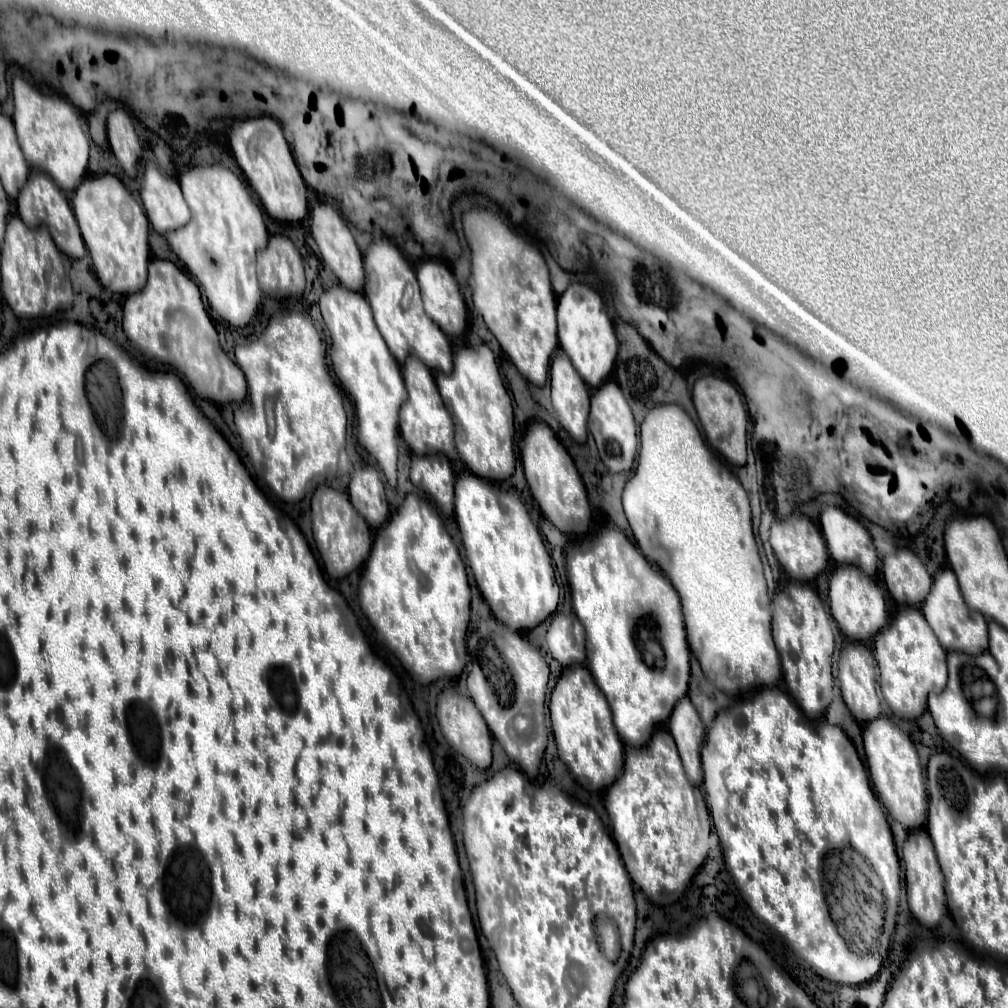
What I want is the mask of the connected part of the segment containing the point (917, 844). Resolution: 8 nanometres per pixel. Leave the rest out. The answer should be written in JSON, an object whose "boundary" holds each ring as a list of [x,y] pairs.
{"boundary":[[[916,828],[916,832],[908,834],[908,840],[902,848],[904,870],[906,870],[906,888],[908,888],[908,904],[914,918],[928,926],[936,928],[940,918],[946,914],[946,896],[944,896],[944,874],[940,872],[940,864],[936,860],[936,852],[932,848],[932,840],[926,828]]]}

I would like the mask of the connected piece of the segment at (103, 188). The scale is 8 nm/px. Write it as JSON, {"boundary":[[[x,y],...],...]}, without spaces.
{"boundary":[[[112,174],[86,176],[72,196],[72,210],[100,284],[120,294],[140,292],[148,280],[150,228],[142,206],[132,198],[126,186]]]}

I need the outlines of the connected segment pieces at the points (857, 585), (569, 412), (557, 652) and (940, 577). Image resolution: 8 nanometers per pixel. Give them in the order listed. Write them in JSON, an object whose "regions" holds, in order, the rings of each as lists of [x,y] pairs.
{"regions":[[[[848,564],[836,566],[830,576],[830,610],[844,636],[860,642],[870,642],[886,620],[884,594],[872,576],[864,576],[860,568],[848,568]]],[[[558,352],[550,368],[552,380],[552,406],[558,414],[560,424],[570,432],[576,442],[586,442],[586,424],[590,412],[590,390],[576,368],[572,368],[570,358]]],[[[556,614],[546,632],[546,642],[550,654],[562,664],[584,664],[586,648],[584,648],[584,626],[578,616],[572,614]]],[[[950,568],[940,570],[934,576],[932,592],[928,594],[928,600],[924,600],[924,604],[920,606],[920,610],[926,616],[930,628],[938,636],[940,644],[944,646],[944,650],[960,650],[960,652],[968,652],[968,654],[978,654],[978,652],[982,652],[982,650],[988,648],[986,618],[980,616],[980,612],[972,612],[964,604],[964,598],[962,598],[956,574]]]]}

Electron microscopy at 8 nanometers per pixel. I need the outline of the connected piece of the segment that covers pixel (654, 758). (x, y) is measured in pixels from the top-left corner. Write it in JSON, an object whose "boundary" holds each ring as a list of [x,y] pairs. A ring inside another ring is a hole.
{"boundary":[[[658,728],[644,748],[626,748],[622,774],[606,792],[614,840],[634,884],[660,906],[676,902],[710,850],[710,814],[678,756],[670,732]]]}

